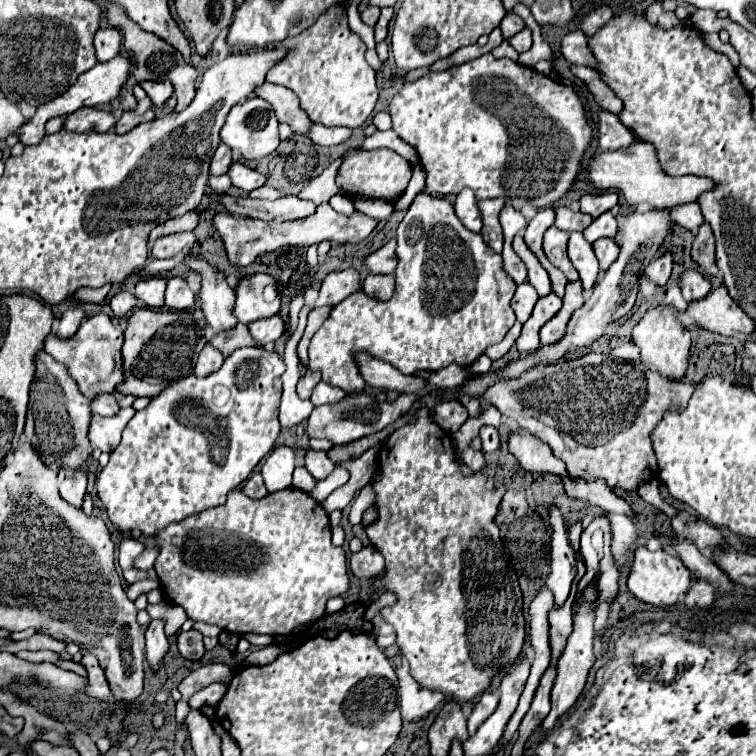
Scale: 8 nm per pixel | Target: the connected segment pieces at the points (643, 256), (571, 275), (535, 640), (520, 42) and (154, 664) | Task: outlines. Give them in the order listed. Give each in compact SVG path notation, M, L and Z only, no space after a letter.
M690 202L690 204L682 204L682 206L676 206L674 210L648 210L648 212L630 212L626 216L626 220L618 226L618 234L614 236L614 242L618 244L620 248L620 256L618 260L608 268L608 272L604 274L604 278L594 286L594 292L592 296L584 302L584 306L580 310L574 312L570 324L568 324L568 330L566 330L566 336L558 342L558 344L552 344L552 346L542 346L538 352L530 354L530 356L524 356L524 358L518 358L514 362L510 362L506 368L502 368L500 376L494 374L494 372L486 372L486 374L480 374L476 376L474 380L468 380L466 382L466 388L462 390L456 390L458 398L464 396L472 396L476 398L478 394L482 394L490 384L498 382L500 378L516 378L520 376L522 372L534 368L536 364L552 364L556 362L560 356L564 356L570 348L584 348L584 346L590 346L594 340L598 340L602 334L604 334L604 328L616 320L620 320L622 316L626 316L630 312L630 308L634 306L634 300L636 300L636 292L638 292L638 280L640 276L644 274L644 268L646 264L656 256L658 248L662 246L666 234L668 234L668 224L678 224L690 232L696 232L698 226L704 222L702 218L702 212L700 212L700 206L696 202Z
M550 226L548 232L544 234L544 246L542 246L542 248L544 248L546 258L548 258L556 268L560 268L570 282L574 282L574 280L578 280L578 272L574 270L574 266L570 264L568 254L566 254L568 236L570 236L568 232L560 232L558 228Z
M542 586L538 590L538 594L534 596L534 600L530 602L530 642L532 642L532 648L536 652L534 656L534 662L532 662L532 670L530 670L530 676L526 680L526 686L524 686L524 692L520 696L520 702L518 702L518 708L514 712L514 716L510 718L510 724L506 724L506 732L500 740L500 748L502 746L508 746L514 732L518 730L518 724L520 720L524 718L524 714L528 712L530 708L530 702L534 698L534 690L538 688L538 682L540 682L540 676L544 674L544 670L548 668L550 664L550 644L548 644L548 610L554 606L554 596L552 592Z
M524 28L524 30L518 32L516 36L508 38L506 42L508 42L516 52L526 52L526 50L530 50L530 46L532 46L532 32L530 32L528 28Z
M162 620L150 622L150 626L146 630L146 660L154 674L160 670L160 664L162 664L168 648L170 646L164 636L164 622Z

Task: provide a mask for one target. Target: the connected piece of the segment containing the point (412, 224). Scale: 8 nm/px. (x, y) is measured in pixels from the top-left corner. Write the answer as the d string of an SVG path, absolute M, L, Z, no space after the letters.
M428 194L416 196L404 220L396 230L396 256L398 268L394 296L386 302L370 300L366 294L356 292L332 308L330 318L310 340L310 368L322 372L322 380L342 388L348 394L360 392L366 384L352 360L352 352L368 352L374 358L390 362L402 374L420 370L440 370L450 364L462 368L470 366L490 344L496 344L514 326L516 316L510 300L516 292L514 280L502 268L502 256L496 254L480 234L470 232L456 218L452 204L446 198L432 198Z

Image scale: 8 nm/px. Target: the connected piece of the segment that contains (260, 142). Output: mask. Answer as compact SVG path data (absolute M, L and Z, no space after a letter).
M250 98L244 104L236 104L228 114L228 120L220 132L220 138L232 150L238 150L246 160L258 160L272 154L280 144L278 120L274 116L274 110L270 108L270 104L266 104L260 98Z

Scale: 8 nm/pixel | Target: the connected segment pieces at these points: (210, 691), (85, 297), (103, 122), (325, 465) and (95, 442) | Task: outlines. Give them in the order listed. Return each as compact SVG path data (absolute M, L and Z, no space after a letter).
M216 682L216 684L210 684L210 686L206 686L206 688L198 690L198 692L188 700L188 706L190 706L192 710L202 708L204 704L216 706L216 704L222 700L222 696L224 696L224 694L226 694L226 684Z
M100 286L100 288L80 288L74 296L76 296L76 300L80 300L80 302L94 302L94 304L100 304L100 302L106 298L108 292L110 292L110 286Z
M80 108L72 116L66 116L64 128L74 132L112 132L118 118L112 112L98 108Z
M306 452L306 468L312 474L312 478L316 478L316 480L324 480L336 466L338 464L334 464L330 458L328 460L312 460Z
M132 407L120 408L120 412L112 418L104 416L92 416L88 440L94 448L100 448L102 452L112 452L120 444L120 434L124 430L124 424L134 416Z

